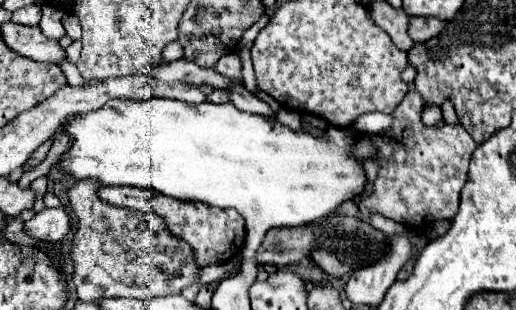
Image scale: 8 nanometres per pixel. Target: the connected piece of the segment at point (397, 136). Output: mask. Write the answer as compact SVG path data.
M410 88L406 98L392 112L392 118L394 118L392 126L382 134L368 134L372 146L376 148L376 152L372 154L372 160L378 166L378 176L376 176L372 194L358 205L361 220L367 221L372 212L378 212L408 228L428 228L436 220L444 220L444 218L452 220L456 216L460 190L468 180L468 162L470 162L470 154L476 148L476 142L460 124L458 126L444 124L442 128L426 126L420 118L422 110L424 110L424 98L414 88Z

